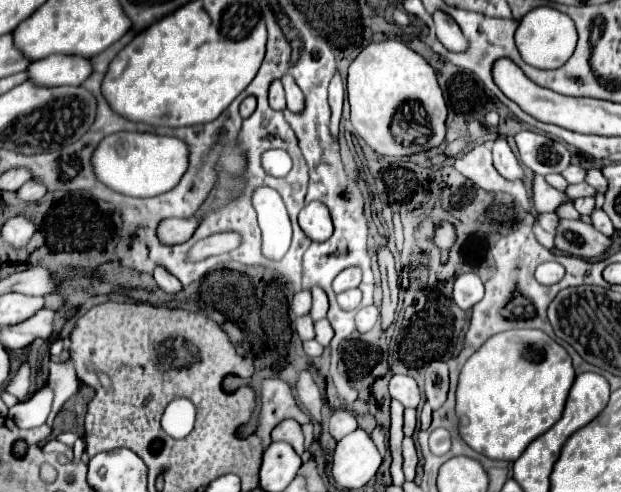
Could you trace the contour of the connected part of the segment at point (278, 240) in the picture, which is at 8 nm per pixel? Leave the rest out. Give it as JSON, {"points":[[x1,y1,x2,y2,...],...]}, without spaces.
{"points":[[257,188,253,206,262,234,262,253,271,260,281,260,291,244,291,222,281,196,273,188]]}

